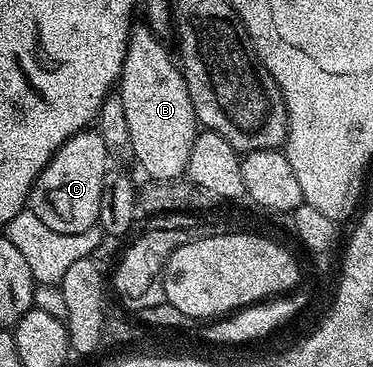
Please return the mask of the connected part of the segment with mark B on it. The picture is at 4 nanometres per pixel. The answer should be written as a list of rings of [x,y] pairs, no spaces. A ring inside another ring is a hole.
[[[145,23],[131,24],[126,40],[126,54],[122,76],[116,86],[124,103],[124,119],[128,123],[130,153],[138,160],[149,180],[177,181],[188,167],[192,143],[200,126],[198,116],[188,95],[186,80],[182,78],[179,62],[166,50],[165,40],[153,33]]]

